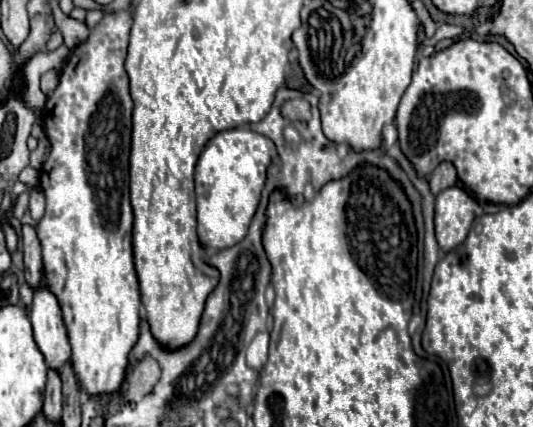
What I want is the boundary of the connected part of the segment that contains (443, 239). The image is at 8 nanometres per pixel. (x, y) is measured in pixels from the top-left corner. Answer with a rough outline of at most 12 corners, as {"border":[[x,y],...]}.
{"border":[[463,187],[437,195],[435,235],[447,253],[465,241],[481,203]]}

